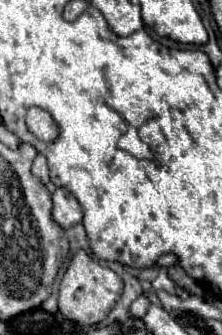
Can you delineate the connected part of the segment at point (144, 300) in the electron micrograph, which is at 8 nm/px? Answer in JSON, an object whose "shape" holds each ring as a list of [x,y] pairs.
{"shape":[[[140,295],[140,297],[138,297],[134,303],[132,303],[130,313],[132,313],[132,317],[144,317],[144,313],[148,311],[148,307],[150,307],[148,297],[146,297],[146,295]]]}

